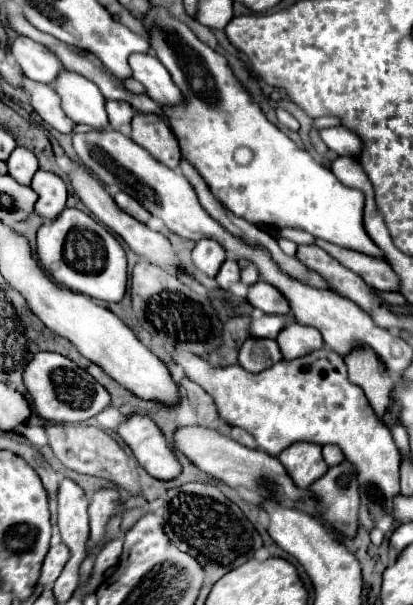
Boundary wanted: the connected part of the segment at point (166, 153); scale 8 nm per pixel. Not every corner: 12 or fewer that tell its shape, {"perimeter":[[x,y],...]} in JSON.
{"perimeter":[[136,113],[130,139],[166,167],[178,169],[180,147],[174,133]]}

